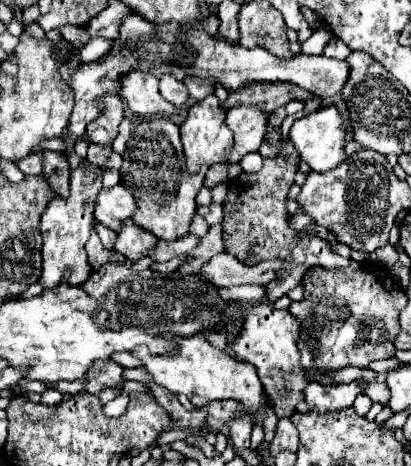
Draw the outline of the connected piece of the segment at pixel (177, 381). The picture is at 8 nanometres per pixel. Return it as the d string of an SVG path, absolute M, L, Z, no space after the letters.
M203 334L179 340L179 348L179 354L151 354L149 348L135 348L133 354L141 358L143 366L153 374L157 384L165 386L173 394L185 394L197 408L205 408L213 400L227 398L239 402L249 414L265 408L263 384L257 376L257 370L251 364L241 362L219 348L213 348Z

